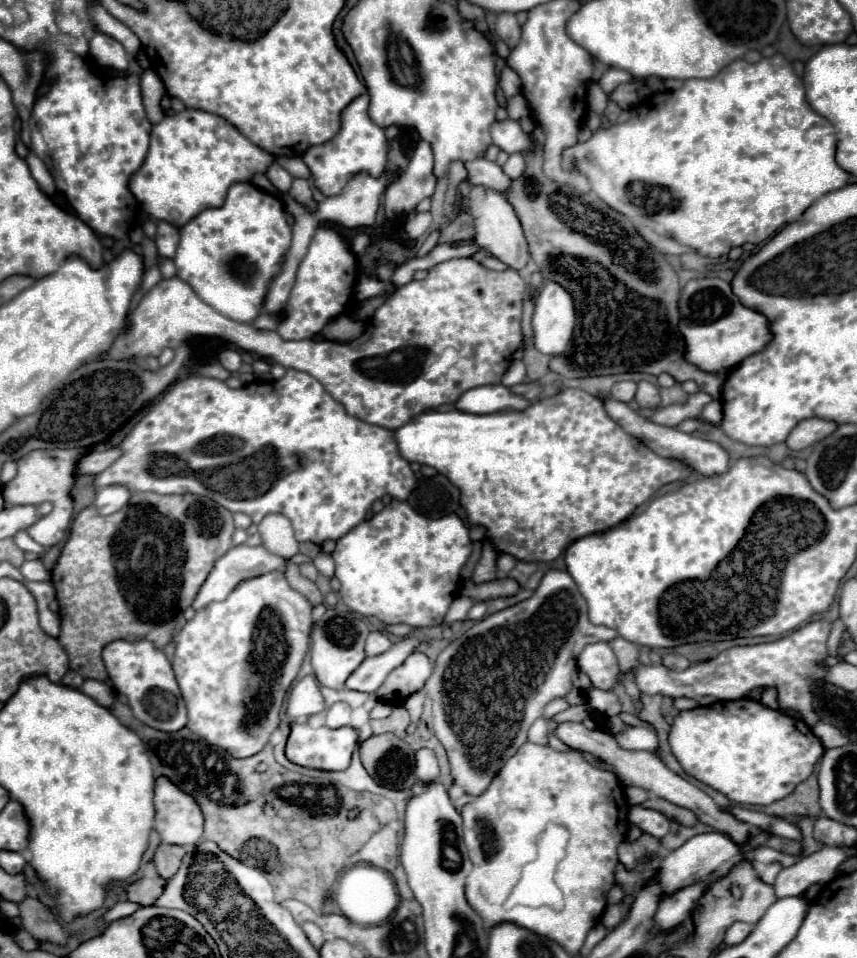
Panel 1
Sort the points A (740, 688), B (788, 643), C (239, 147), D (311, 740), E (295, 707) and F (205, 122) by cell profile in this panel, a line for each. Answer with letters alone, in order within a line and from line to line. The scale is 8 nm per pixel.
A B
C F
D
E

